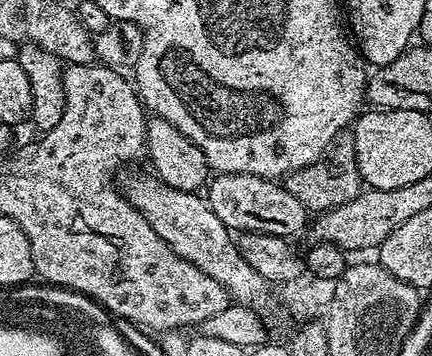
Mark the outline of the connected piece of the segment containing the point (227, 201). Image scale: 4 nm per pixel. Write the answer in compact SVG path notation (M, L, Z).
M223 172L209 181L204 199L210 209L224 222L224 226L235 233L259 232L294 238L298 231L308 224L308 213L299 200L288 194L285 183L265 180L252 174L228 174Z

